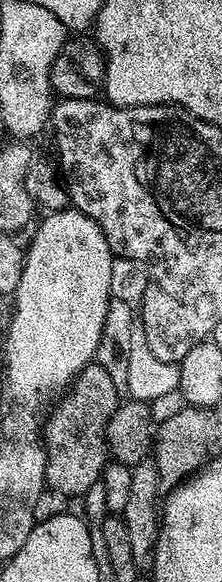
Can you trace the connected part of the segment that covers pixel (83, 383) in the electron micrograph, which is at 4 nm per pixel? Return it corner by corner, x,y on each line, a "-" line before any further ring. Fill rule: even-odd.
90,364
82,368
81,373
74,378
71,389
60,399
61,410
65,414
54,413
43,430
45,481
48,489
57,490
69,500
87,493
92,486
94,489
100,483
101,473
97,466
93,466
93,462
106,462
110,457
105,433
119,405
119,382
113,379
107,367
97,365

